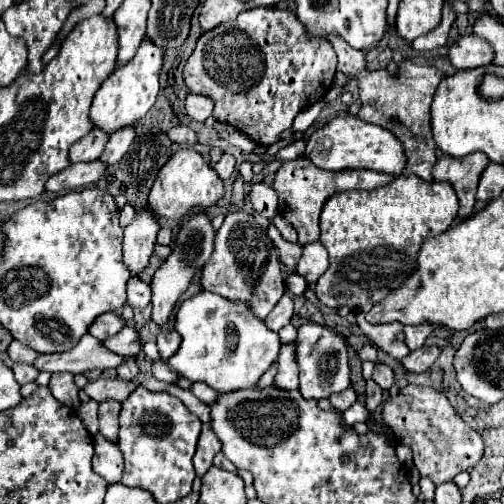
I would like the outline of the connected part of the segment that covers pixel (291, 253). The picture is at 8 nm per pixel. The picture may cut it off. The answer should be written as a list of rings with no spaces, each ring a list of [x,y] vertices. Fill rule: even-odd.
[[[270,223],[270,227],[268,227],[268,237],[272,239],[274,247],[278,249],[280,261],[282,261],[286,267],[294,269],[294,267],[298,265],[298,259],[300,259],[300,253],[302,253],[302,245],[298,245],[298,243],[288,243],[288,241],[280,235],[280,231],[276,229],[274,223]]]

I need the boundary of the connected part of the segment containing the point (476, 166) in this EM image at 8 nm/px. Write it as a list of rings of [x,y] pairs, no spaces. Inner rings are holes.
[[[472,153],[462,159],[442,155],[436,161],[436,165],[432,169],[434,181],[448,181],[454,187],[454,191],[460,199],[460,211],[458,211],[460,219],[466,219],[474,213],[478,179],[488,163],[490,163],[488,157],[484,157],[482,153]]]

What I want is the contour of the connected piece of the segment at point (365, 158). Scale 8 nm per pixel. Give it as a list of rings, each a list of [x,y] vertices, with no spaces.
[[[342,115],[326,123],[324,127],[316,129],[310,139],[306,141],[306,157],[320,169],[328,171],[340,171],[340,169],[372,169],[384,175],[402,175],[406,157],[404,157],[404,145],[400,145],[400,139],[394,137],[392,131],[372,125],[366,121],[360,121],[352,115]]]

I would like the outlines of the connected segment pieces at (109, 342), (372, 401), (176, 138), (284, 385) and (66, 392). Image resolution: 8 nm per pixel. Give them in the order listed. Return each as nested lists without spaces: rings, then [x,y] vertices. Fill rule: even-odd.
[[[126,325],[120,333],[106,339],[104,345],[118,355],[138,355],[140,349],[142,349],[142,339],[140,339],[140,333],[134,327]]]
[[[368,379],[368,387],[366,387],[366,403],[364,403],[364,407],[370,411],[370,409],[376,409],[380,403],[382,403],[382,389],[380,389],[372,379]]]
[[[176,125],[174,129],[170,129],[170,139],[174,143],[184,143],[184,145],[194,145],[196,143],[196,133],[186,127],[186,125]]]
[[[296,341],[282,345],[280,355],[278,355],[278,373],[274,377],[274,385],[280,389],[296,389],[298,387]]]
[[[54,373],[52,379],[50,379],[50,383],[48,383],[48,387],[50,387],[52,395],[60,403],[64,403],[64,405],[68,405],[72,409],[76,409],[80,405],[78,387],[74,383],[74,375],[72,373]]]

